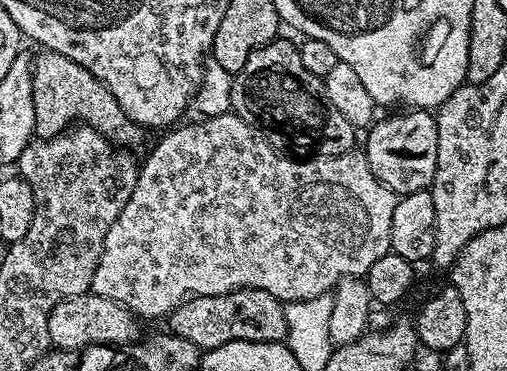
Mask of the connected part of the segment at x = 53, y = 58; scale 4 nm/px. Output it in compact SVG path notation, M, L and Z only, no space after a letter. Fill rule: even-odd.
M53 50L35 55L32 63L32 92L34 94L34 134L37 139L56 138L73 124L87 124L109 135L120 148L132 148L140 142L141 127L128 118L118 100L86 68L74 64Z

